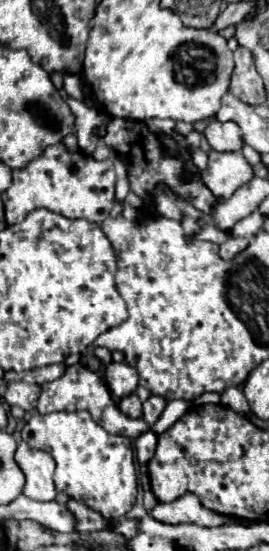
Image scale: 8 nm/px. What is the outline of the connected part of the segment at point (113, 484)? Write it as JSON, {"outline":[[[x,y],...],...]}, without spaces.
{"outline":[[[72,411],[72,413],[48,413],[48,415],[32,415],[20,431],[20,439],[28,443],[32,449],[46,451],[56,461],[54,483],[58,493],[68,493],[72,499],[100,511],[106,519],[118,519],[126,515],[126,511],[134,505],[137,497],[136,463],[132,442],[120,435],[108,435],[96,421],[90,419],[86,411]]]}

